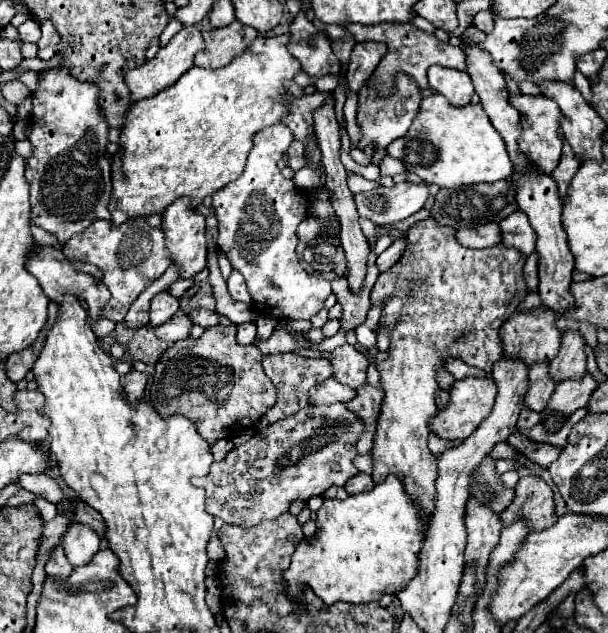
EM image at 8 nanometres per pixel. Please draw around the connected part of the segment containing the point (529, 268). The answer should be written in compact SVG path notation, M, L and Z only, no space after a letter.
M532 253L524 265L524 279L528 283L528 291L536 291L538 289L538 253Z

